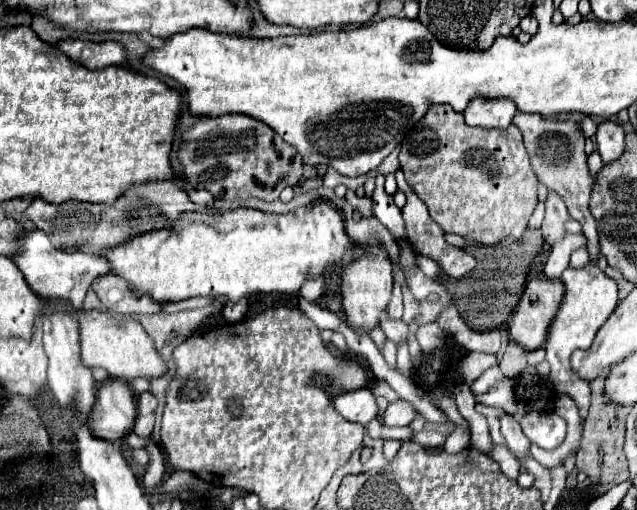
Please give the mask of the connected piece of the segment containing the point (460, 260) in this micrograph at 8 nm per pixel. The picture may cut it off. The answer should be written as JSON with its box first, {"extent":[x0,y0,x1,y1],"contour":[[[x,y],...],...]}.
{"extent":[395,170,475,278],"contour":[[[401,170],[395,172],[395,178],[397,178],[399,190],[407,194],[407,204],[405,204],[405,208],[403,208],[403,220],[405,220],[405,228],[407,228],[407,238],[409,238],[409,242],[411,242],[423,256],[427,256],[427,258],[439,262],[439,266],[445,270],[445,274],[447,274],[449,278],[463,278],[469,270],[475,268],[475,258],[473,258],[469,252],[465,252],[465,250],[461,250],[461,248],[451,246],[451,244],[445,242],[443,230],[439,228],[437,222],[433,222],[433,218],[431,218],[429,212],[427,212],[427,206],[425,206],[425,204],[415,196],[415,192],[409,188],[409,184],[405,182],[405,176],[403,176]]]}

